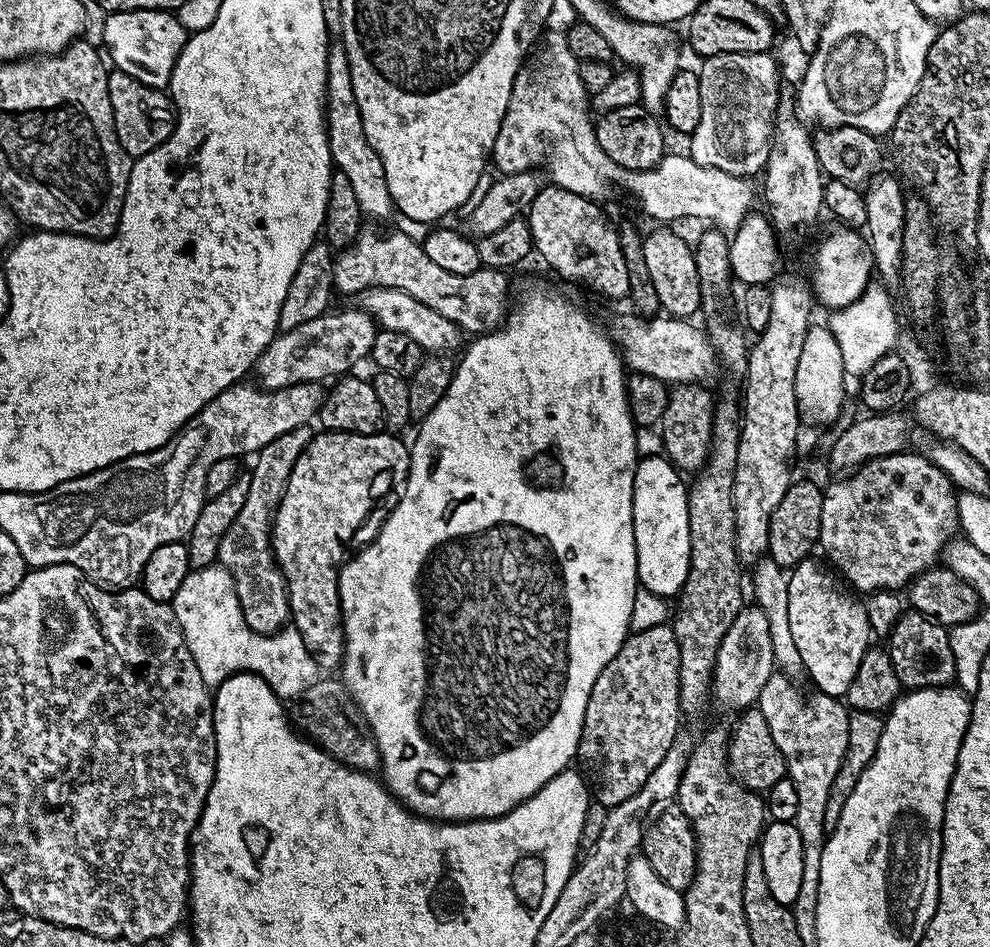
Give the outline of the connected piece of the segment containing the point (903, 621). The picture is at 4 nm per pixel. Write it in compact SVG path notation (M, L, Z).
M915 610L905 611L896 620L894 630L886 637L886 650L890 654L890 662L894 662L894 674L898 674L901 685L908 690L923 690L926 688L942 688L951 685L956 679L954 666L954 650L950 650L949 629L943 624L926 618Z

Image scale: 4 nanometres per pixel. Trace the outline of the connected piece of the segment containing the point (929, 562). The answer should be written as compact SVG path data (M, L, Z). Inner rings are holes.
M911 450L868 460L845 476L848 476L845 480L836 480L824 488L819 547L824 547L825 554L832 559L831 567L841 577L844 575L857 593L907 589L912 577L919 576L941 559L944 549L957 535L960 527L956 509L957 489L950 477L927 455L920 453L919 456Z

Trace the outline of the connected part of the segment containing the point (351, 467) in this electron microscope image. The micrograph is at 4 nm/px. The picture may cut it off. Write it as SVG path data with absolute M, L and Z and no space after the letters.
M327 430L313 435L298 462L294 462L288 485L272 517L272 553L288 583L290 620L298 634L302 634L302 642L306 642L306 650L310 650L310 658L314 658L320 670L339 669L344 659L344 625L340 610L340 570L346 560L344 539L363 526L375 500L382 499L391 488L399 489L408 479L410 448L396 436L399 435L384 430L372 436Z

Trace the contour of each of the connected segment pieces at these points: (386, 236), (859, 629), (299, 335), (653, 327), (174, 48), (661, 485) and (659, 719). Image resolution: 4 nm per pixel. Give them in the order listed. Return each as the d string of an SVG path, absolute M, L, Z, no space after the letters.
M361 231L360 237L335 257L332 282L337 293L345 292L356 298L369 288L397 288L471 334L487 333L505 319L509 307L509 277L505 273L481 266L474 274L450 274L450 270L442 270L430 259L419 239L404 232L384 232L379 236L368 231Z
M803 560L791 569L788 578L790 634L794 634L798 654L802 654L806 676L820 687L817 689L823 695L844 698L848 695L850 682L854 682L858 662L862 662L870 647L868 619L863 603L859 599L856 601L857 597L851 591L843 592L836 585L837 577L814 560Z
M353 306L348 310L330 310L318 318L311 319L294 330L280 332L272 340L270 346L266 348L256 361L254 369L258 374L259 385L267 391L274 389L289 388L291 385L321 383L326 378L336 378L349 373L360 360L366 360L370 355L374 344L374 338L379 332L379 327L371 315L364 309Z
M635 314L616 316L612 320L610 335L625 365L632 372L650 374L669 386L677 384L711 385L711 380L722 365L716 359L714 346L708 341L708 333L703 327L695 328L688 318L669 318L659 314L652 319L644 319Z
M139 8L129 12L109 12L106 18L103 47L112 55L111 63L130 78L138 78L151 88L167 89L172 83L172 71L189 33L185 32L182 22L171 11Z
M663 454L641 455L636 461L632 521L636 543L636 578L639 587L665 598L679 597L690 570L689 485L680 469Z
M671 623L650 626L650 630L632 632L628 639L625 640L624 645L618 650L618 654L614 654L614 658L610 658L610 662L604 667L602 674L598 674L598 678L594 682L594 690L590 690L590 698L586 702L586 714L584 715L584 725L582 726L582 734L580 735L580 745L576 751L576 760L578 761L579 771L582 773L584 779L588 781L588 787L591 795L594 797L595 803L602 804L605 809L609 810L618 806L619 803L626 802L638 790L642 790L643 784L647 782L650 774L657 769L659 762L665 757L666 750L670 749L670 744L674 742L676 733L681 731L680 712L682 713L678 638L674 634Z

